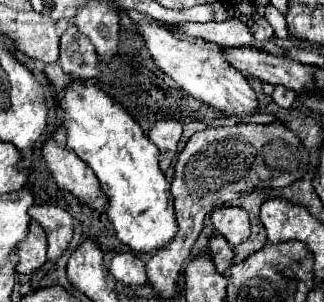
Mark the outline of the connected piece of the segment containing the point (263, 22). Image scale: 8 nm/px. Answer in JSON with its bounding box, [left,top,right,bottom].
[247,18,274,41]

